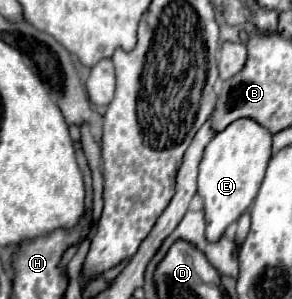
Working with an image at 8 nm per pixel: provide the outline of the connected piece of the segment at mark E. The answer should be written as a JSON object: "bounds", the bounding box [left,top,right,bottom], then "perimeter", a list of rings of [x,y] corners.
{"bounds":[199,120,271,242],"perimeter":[[[237,120],[213,136],[209,146],[205,148],[201,166],[199,166],[199,196],[203,198],[203,214],[205,214],[205,238],[209,242],[217,242],[225,230],[239,220],[239,216],[249,208],[255,200],[257,190],[263,182],[267,162],[271,158],[271,132],[265,132],[253,120]]]}

